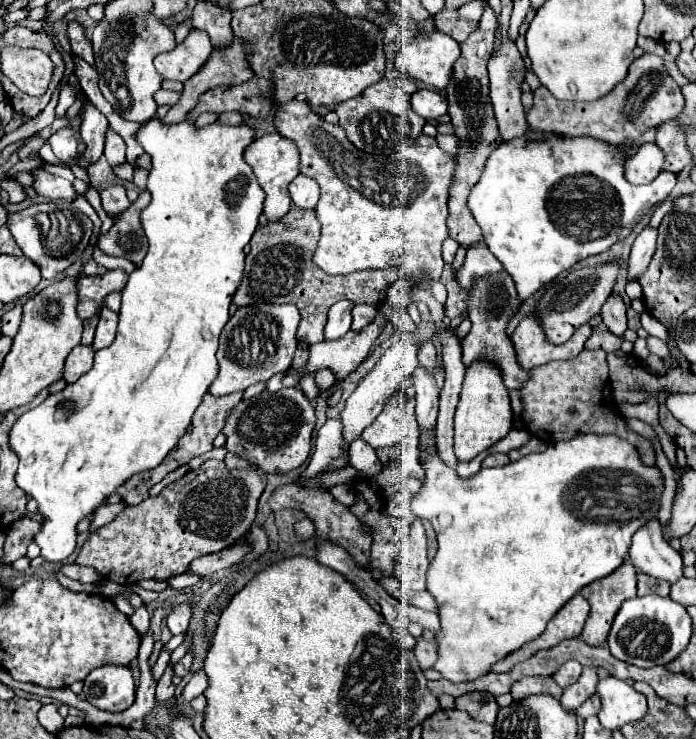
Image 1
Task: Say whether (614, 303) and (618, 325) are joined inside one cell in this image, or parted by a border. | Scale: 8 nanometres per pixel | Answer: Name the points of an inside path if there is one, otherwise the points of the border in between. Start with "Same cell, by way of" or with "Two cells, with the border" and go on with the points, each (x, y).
Same cell, by way of (620, 323)

